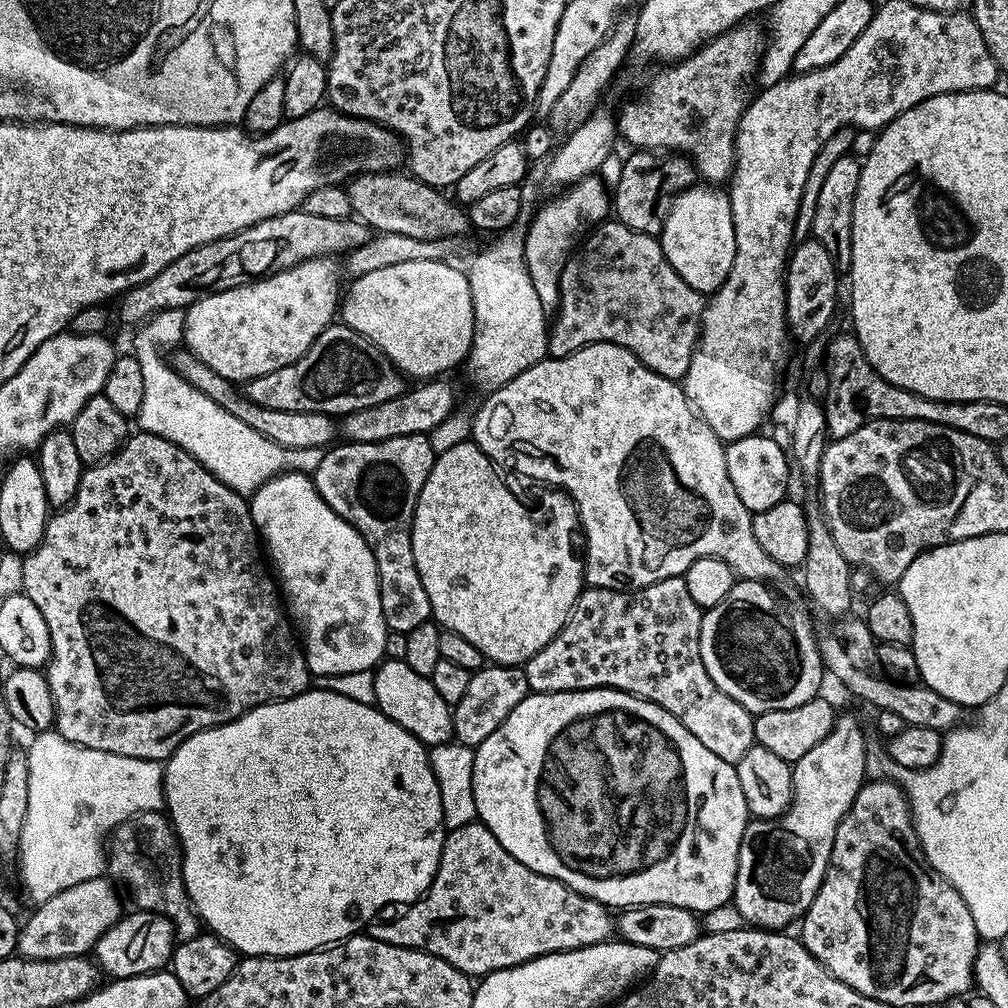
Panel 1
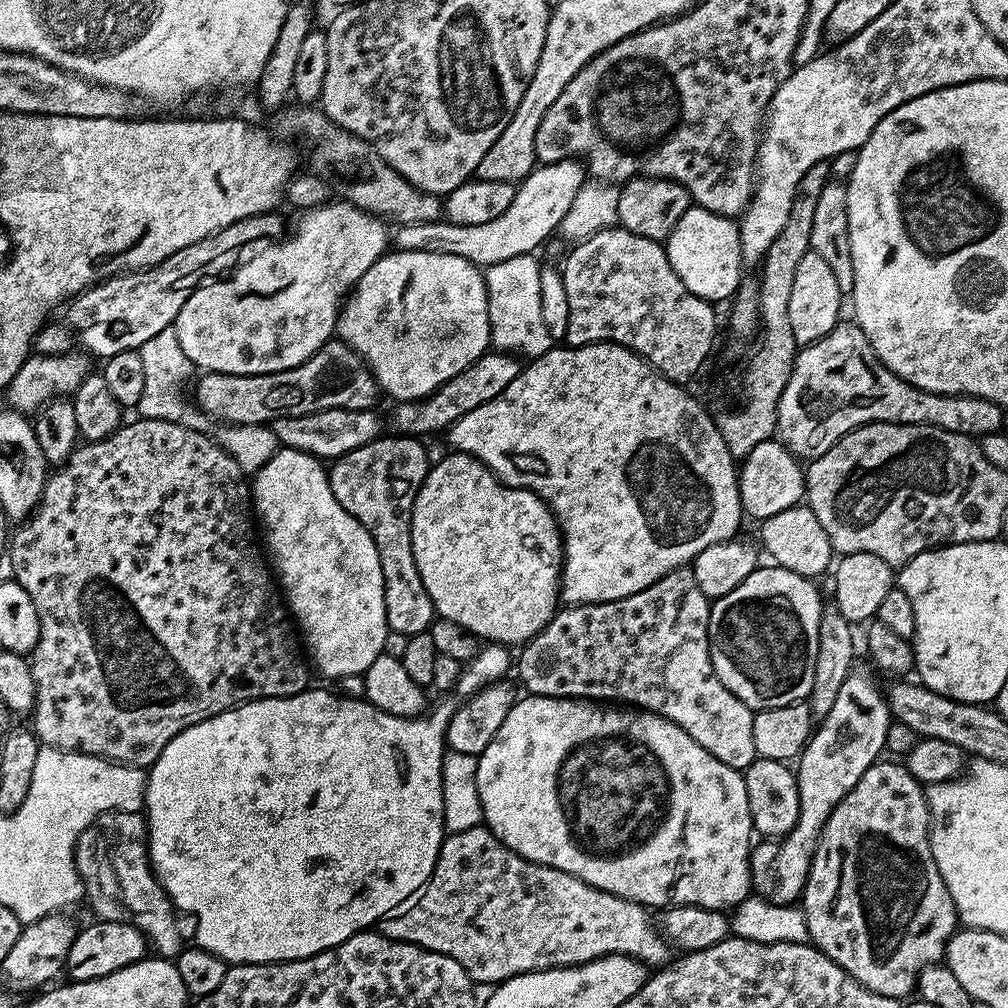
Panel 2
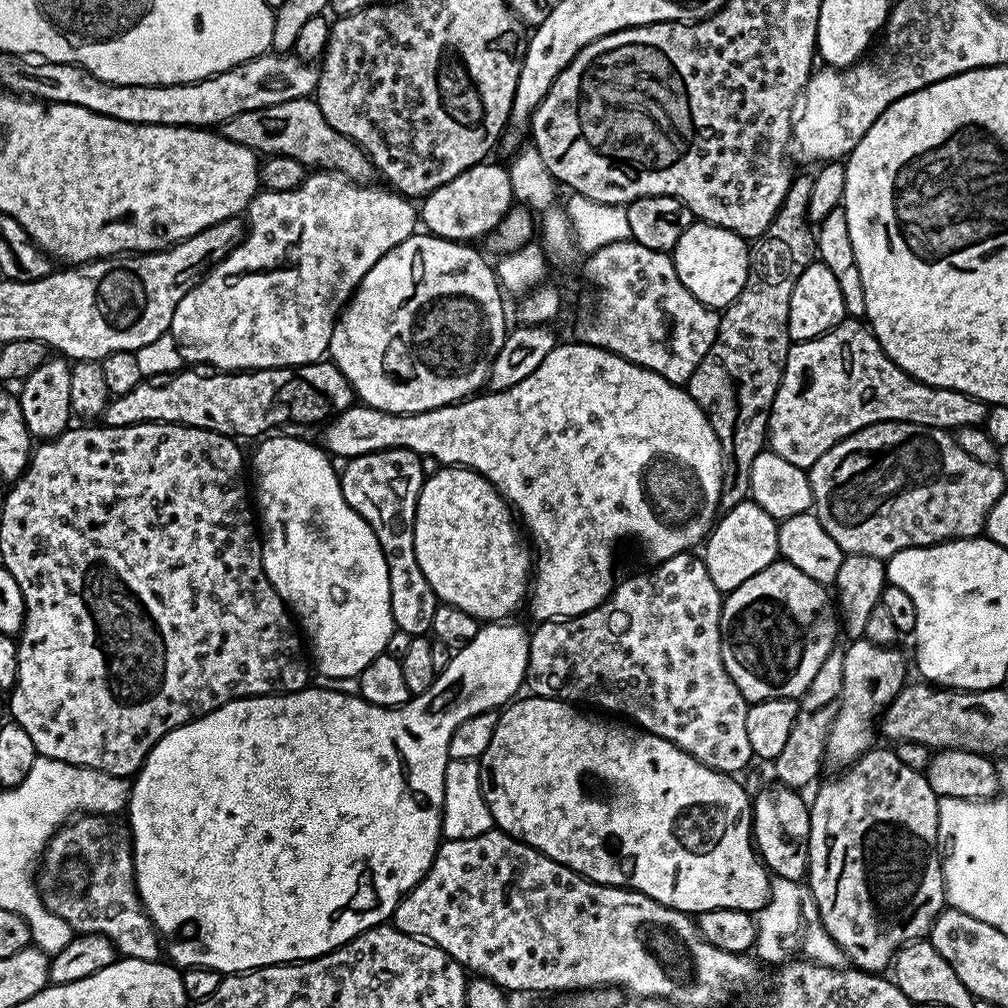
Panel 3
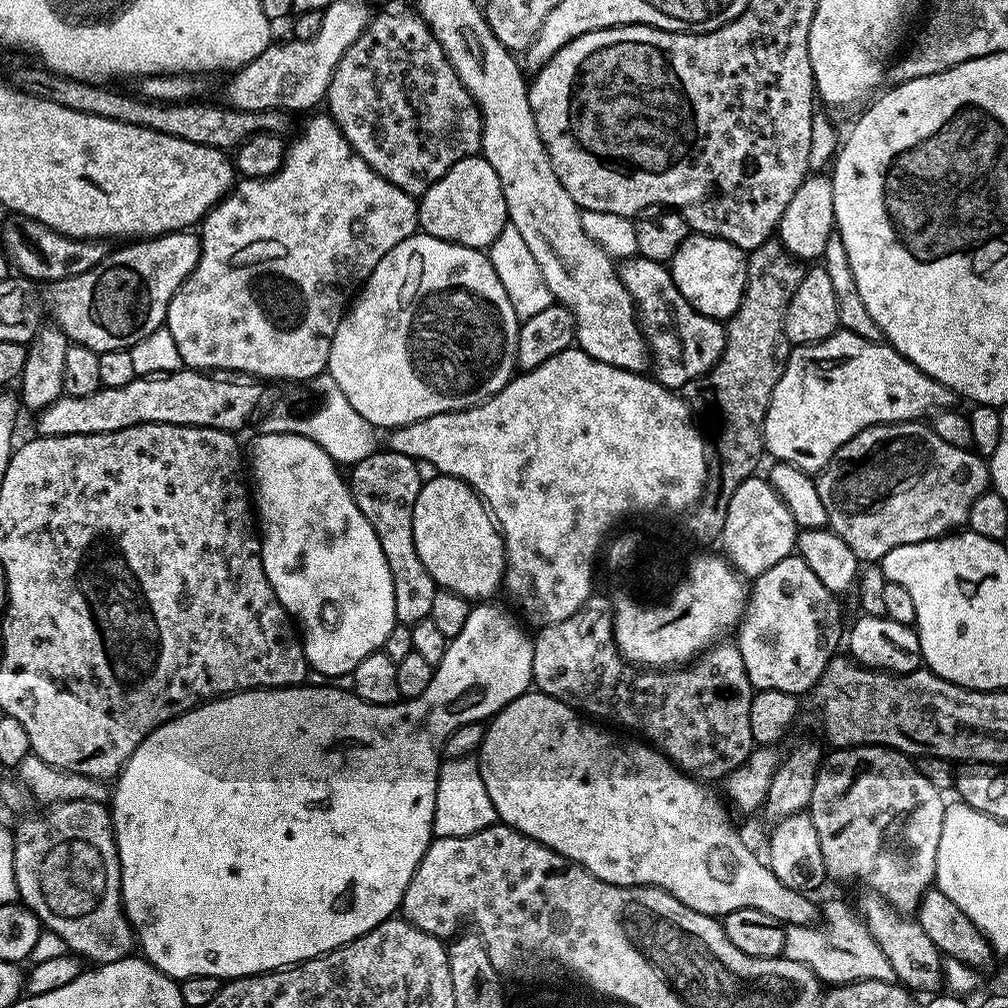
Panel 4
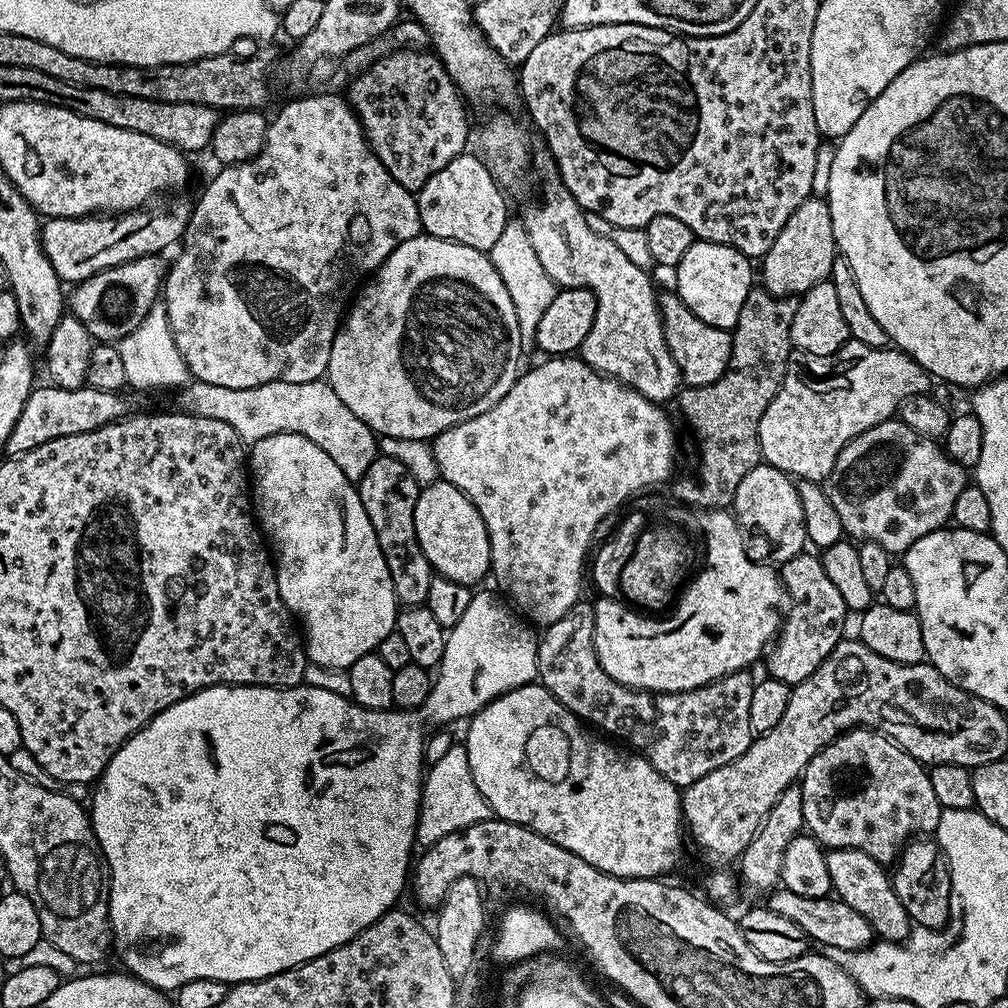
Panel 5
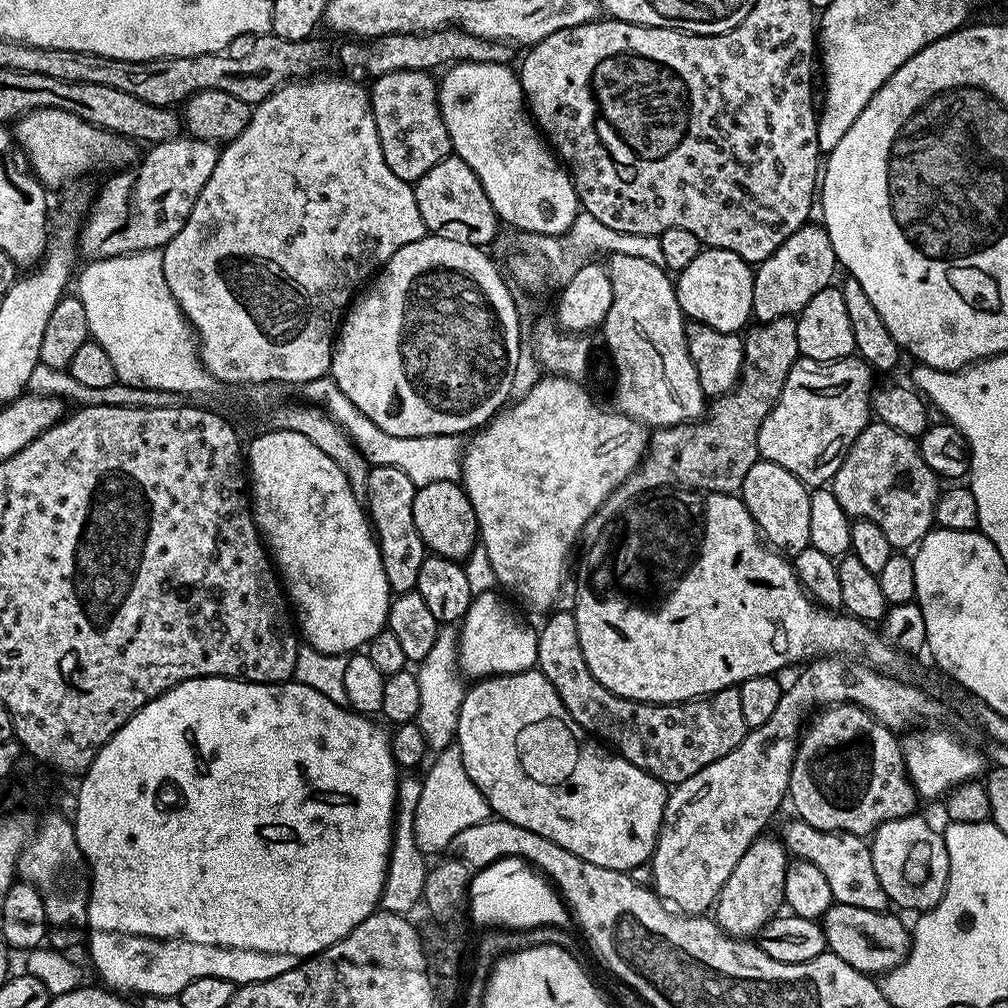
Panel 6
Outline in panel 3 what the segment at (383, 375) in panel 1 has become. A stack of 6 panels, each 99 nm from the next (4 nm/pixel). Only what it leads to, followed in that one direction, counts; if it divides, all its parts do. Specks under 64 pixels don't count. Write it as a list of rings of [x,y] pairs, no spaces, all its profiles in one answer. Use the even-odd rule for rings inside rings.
[[[327,359],[297,368],[257,368],[254,372],[213,371],[203,376],[200,370],[181,370],[171,375],[141,379],[130,394],[112,396],[102,420],[109,428],[131,424],[185,424],[217,432],[223,436],[263,437],[279,424],[316,424],[353,407],[350,382]]]

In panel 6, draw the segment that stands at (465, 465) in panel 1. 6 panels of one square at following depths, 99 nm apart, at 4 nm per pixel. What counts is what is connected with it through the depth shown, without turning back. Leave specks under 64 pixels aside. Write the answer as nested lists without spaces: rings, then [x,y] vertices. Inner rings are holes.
[[[455,480],[446,482],[430,482],[417,487],[414,494],[414,526],[418,526],[418,534],[422,538],[425,549],[429,553],[445,556],[451,560],[465,561],[478,546],[478,529],[476,527],[476,515],[470,498],[464,492],[463,487]]]

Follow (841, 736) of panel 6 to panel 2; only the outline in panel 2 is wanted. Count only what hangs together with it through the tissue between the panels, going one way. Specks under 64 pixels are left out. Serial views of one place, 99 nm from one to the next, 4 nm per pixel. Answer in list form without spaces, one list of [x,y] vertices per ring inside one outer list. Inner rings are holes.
[[[884,758],[875,764],[871,764],[858,778],[858,786],[834,806],[830,818],[820,835],[820,841],[816,844],[816,853],[812,855],[812,865],[808,881],[804,887],[802,897],[802,907],[804,909],[804,921],[808,927],[808,940],[820,951],[826,953],[830,959],[846,974],[850,974],[853,980],[858,981],[862,986],[866,986],[872,992],[877,992],[883,996],[895,996],[897,998],[908,998],[913,995],[916,986],[916,977],[920,975],[923,968],[930,964],[939,964],[945,959],[948,951],[948,940],[958,931],[958,917],[954,898],[950,898],[950,890],[946,890],[946,882],[934,862],[932,853],[932,843],[930,834],[932,833],[932,819],[928,813],[928,797],[925,785],[918,783],[908,772],[903,763],[893,762],[891,759]]]

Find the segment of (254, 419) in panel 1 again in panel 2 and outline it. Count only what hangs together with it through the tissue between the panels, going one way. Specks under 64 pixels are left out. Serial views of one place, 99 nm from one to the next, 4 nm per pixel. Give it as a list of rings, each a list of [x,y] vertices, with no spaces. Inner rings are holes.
[[[322,410],[301,416],[283,416],[273,420],[270,427],[280,448],[302,450],[317,458],[335,458],[345,456],[350,450],[358,450],[358,446],[366,446],[381,435],[380,420],[376,414],[372,410]]]

